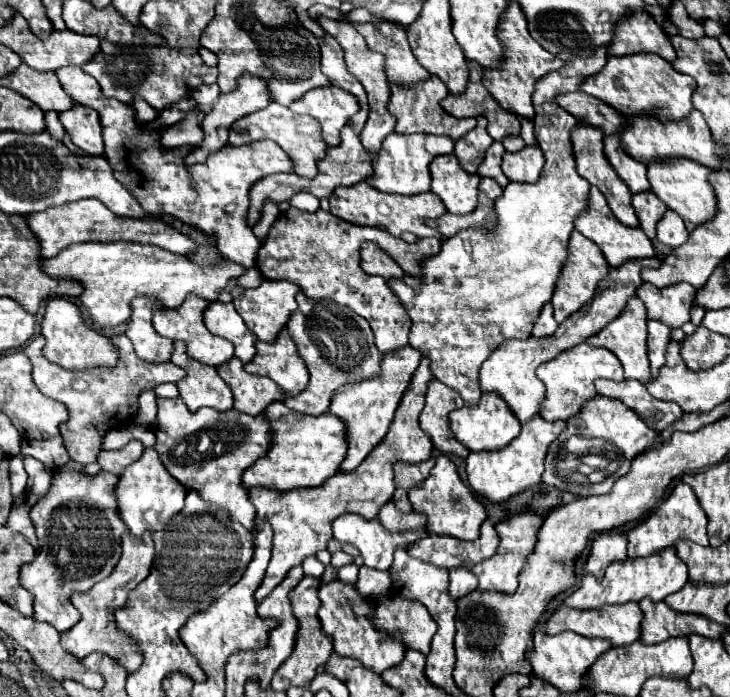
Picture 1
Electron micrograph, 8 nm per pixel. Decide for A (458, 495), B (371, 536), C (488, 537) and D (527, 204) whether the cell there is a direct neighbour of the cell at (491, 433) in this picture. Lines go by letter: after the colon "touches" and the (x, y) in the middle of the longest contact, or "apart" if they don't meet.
A: apart
B: apart
C: apart
D: touches (476, 402)

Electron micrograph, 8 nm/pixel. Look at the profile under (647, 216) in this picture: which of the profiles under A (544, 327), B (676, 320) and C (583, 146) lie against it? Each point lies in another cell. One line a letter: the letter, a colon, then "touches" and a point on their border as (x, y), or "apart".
A: apart
B: apart
C: touches (634, 210)

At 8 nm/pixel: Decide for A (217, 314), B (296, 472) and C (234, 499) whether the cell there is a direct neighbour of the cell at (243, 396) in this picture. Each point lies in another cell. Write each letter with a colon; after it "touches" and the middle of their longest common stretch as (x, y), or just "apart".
A: touches (239, 359)
B: touches (272, 402)
C: touches (246, 412)

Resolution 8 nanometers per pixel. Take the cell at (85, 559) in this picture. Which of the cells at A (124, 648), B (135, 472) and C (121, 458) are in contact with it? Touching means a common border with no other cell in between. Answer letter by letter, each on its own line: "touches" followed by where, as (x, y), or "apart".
A: touches (92, 586)
B: touches (116, 502)
C: touches (110, 472)

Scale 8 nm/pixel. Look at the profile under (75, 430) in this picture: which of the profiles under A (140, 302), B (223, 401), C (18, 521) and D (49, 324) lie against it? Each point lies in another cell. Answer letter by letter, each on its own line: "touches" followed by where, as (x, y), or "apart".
A: touches (139, 356)
B: touches (181, 368)
C: apart
D: touches (79, 369)

